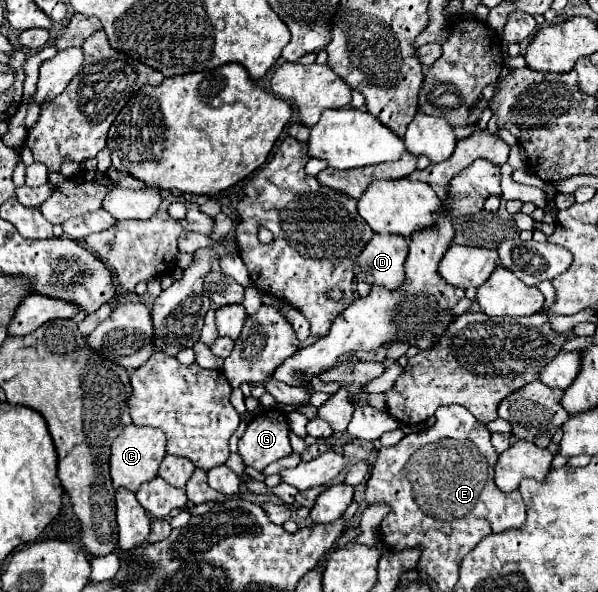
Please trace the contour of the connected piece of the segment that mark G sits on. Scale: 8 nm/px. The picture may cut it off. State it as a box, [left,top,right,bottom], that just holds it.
[238,409,292,471]

